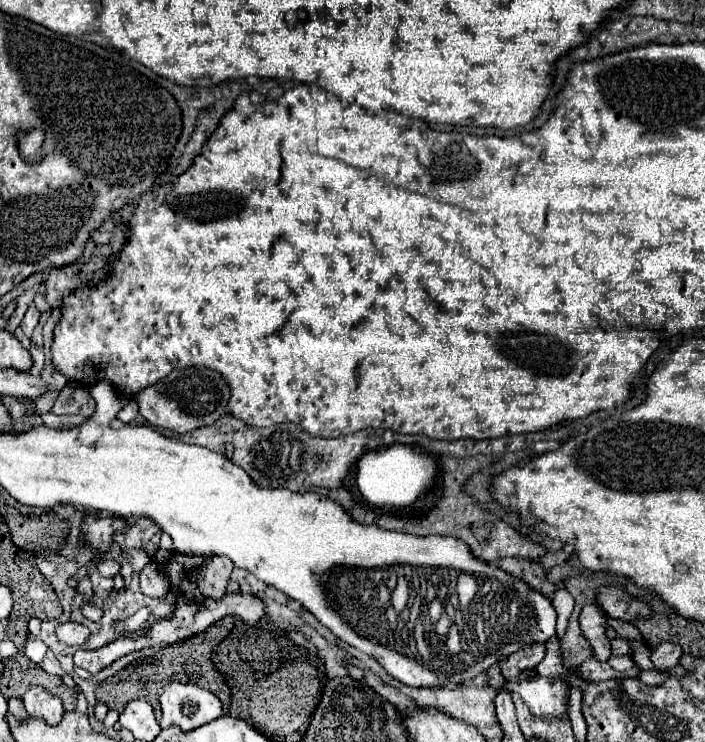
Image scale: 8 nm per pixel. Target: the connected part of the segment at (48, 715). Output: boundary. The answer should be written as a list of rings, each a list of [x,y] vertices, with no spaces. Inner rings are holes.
[[[30,687],[24,693],[24,707],[30,717],[40,717],[48,725],[58,725],[62,719],[62,701],[42,687]]]

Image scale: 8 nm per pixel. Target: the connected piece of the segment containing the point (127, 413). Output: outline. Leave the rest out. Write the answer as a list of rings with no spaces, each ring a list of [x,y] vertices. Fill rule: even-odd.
[[[132,399],[132,401],[128,401],[128,405],[118,413],[118,419],[124,421],[124,423],[130,423],[136,415],[138,415],[138,405],[136,405],[136,401]]]

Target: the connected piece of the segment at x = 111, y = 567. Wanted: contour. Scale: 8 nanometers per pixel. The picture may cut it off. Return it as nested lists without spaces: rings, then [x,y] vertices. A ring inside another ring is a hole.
[[[98,561],[96,569],[102,577],[114,577],[116,573],[120,573],[120,563],[116,563],[116,561]]]

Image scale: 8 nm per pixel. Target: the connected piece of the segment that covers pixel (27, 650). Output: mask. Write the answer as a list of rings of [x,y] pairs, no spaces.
[[[30,637],[24,647],[24,655],[30,657],[34,663],[40,663],[46,657],[46,651],[48,651],[48,645],[42,639],[34,639],[34,637]]]

